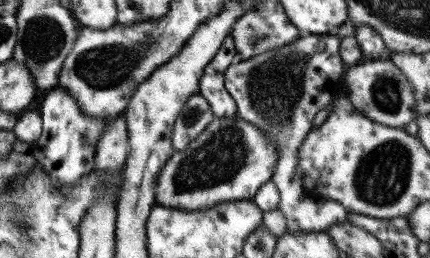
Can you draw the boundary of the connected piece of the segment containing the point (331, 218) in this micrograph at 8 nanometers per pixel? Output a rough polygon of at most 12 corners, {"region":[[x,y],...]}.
{"region":[[339,36],[225,69],[236,115],[276,149],[285,232],[346,221],[302,188],[298,149],[339,89]]}

